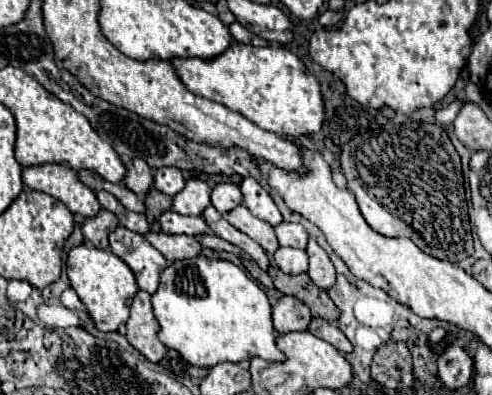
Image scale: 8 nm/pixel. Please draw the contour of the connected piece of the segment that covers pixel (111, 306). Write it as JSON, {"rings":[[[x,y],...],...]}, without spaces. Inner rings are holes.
{"rings":[[[81,244],[69,252],[67,276],[71,280],[71,288],[85,304],[89,316],[93,318],[99,330],[115,332],[119,330],[121,324],[127,322],[127,314],[131,310],[131,298],[135,298],[139,286],[135,282],[131,268],[119,256],[115,256],[111,250],[87,248],[85,244]]]}

